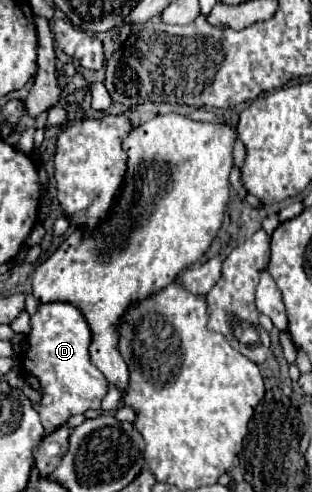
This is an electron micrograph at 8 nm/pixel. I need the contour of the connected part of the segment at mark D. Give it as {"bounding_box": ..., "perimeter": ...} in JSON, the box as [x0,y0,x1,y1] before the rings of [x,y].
{"bounding_box":[17,303,109,435],"perimeter":[[[41,303],[37,313],[31,315],[31,331],[25,335],[27,349],[17,353],[17,357],[23,373],[33,377],[39,385],[35,391],[41,401],[31,401],[31,405],[39,411],[45,435],[51,435],[55,429],[65,425],[73,415],[99,409],[107,395],[109,383],[89,357],[91,339],[91,327],[73,303]]]}

